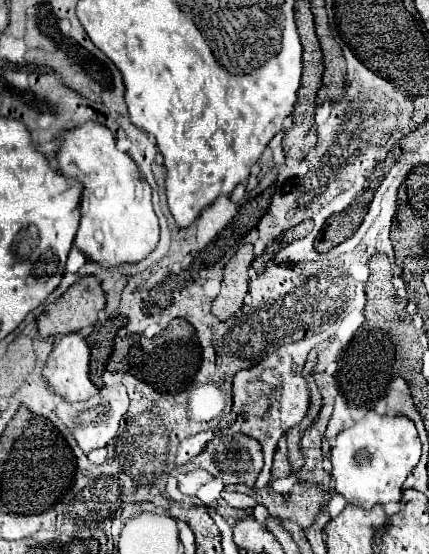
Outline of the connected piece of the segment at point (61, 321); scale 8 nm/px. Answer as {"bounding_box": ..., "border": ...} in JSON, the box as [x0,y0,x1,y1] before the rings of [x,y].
{"bounding_box":[38,274,106,338],"border":[[[84,274],[54,304],[46,306],[42,316],[38,316],[38,332],[42,338],[66,332],[78,332],[98,320],[98,312],[104,308],[104,304],[106,304],[106,292],[102,290],[100,280],[94,274]]]}

